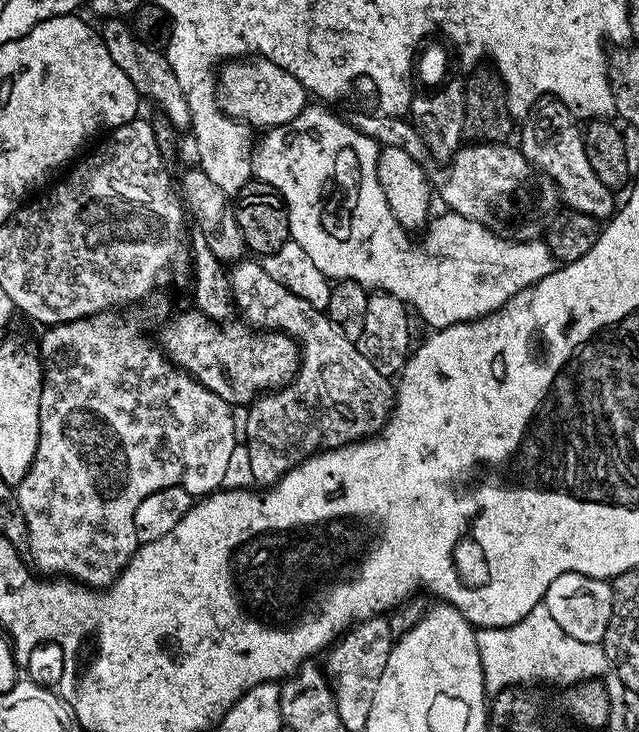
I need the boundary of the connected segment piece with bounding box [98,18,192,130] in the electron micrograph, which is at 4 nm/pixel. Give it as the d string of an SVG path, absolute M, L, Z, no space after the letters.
M105 19L99 25L98 31L118 70L123 70L126 78L134 82L134 90L140 93L145 101L153 100L164 111L161 112L163 119L167 120L173 129L191 129L190 106L186 106L186 94L182 94L182 86L178 86L178 78L174 78L174 70L170 70L167 55L161 49L152 48L143 40L139 40L132 33L132 25L127 19Z

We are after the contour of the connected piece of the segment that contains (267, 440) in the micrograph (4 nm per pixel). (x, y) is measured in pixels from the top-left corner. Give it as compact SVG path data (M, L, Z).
M245 258L233 263L227 275L235 307L253 329L285 332L300 346L300 371L296 378L283 388L257 395L248 409L249 418L243 443L250 450L250 470L254 470L255 483L260 486L277 484L291 468L309 456L325 452L328 448L355 444L358 440L367 440L376 435L392 413L394 384L389 377L378 371L369 356L360 353L359 343L346 338L342 330L335 328L327 311L310 306L310 302L298 298L298 294L290 294L286 286L274 282L274 278L266 274L259 259Z

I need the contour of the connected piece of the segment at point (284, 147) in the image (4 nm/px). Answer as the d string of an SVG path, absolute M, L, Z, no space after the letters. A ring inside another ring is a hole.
M305 106L302 114L298 114L298 118L294 118L277 128L267 129L261 135L264 137L261 140L259 137L255 141L252 149L252 174L261 185L277 192L284 199L285 204L291 206L295 211L296 208L300 211L300 233L298 233L295 239L298 242L298 246L302 246L302 250L306 250L306 254L310 254L310 259L314 261L314 266L318 266L318 270L322 270L322 274L328 277L329 281L353 280L366 289L394 294L394 298L401 300L415 315L417 312L429 324L429 329L435 330L437 328L445 328L446 326L454 326L455 324L470 324L472 321L482 318L494 310L498 310L506 302L510 302L510 298L514 298L514 294L534 286L542 278L546 278L546 274L550 274L558 267L558 261L552 257L548 245L544 243L543 239L537 238L530 241L508 240L504 236L499 236L497 232L492 232L486 226L482 226L482 222L474 222L470 218L462 218L462 214L447 210L441 211L441 216L437 220L435 217L427 225L426 231L423 233L423 235L425 234L424 241L421 244L412 244L411 238L408 237L411 236L409 229L402 227L398 222L398 218L394 216L394 210L390 210L390 202L386 202L386 194L382 194L382 186L378 182L378 154L380 153L381 145L357 130L355 123L348 121L347 124L342 117L335 116L328 109L331 107L312 107Z

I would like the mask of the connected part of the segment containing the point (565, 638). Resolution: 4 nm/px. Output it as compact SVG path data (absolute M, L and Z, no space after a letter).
M544 603L534 606L522 622L514 622L514 626L505 628L476 628L476 641L478 642L478 658L482 662L482 678L484 679L484 691L495 694L503 688L515 688L517 686L535 685L535 680L545 680L548 684L560 684L559 686L571 686L582 680L594 680L603 677L604 671L609 671L608 656L600 644L590 642L578 642L578 638L570 638L558 622L546 610Z

